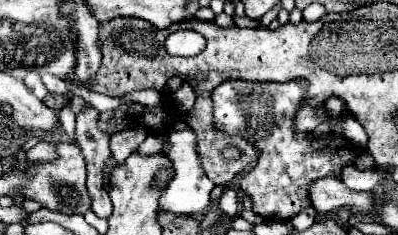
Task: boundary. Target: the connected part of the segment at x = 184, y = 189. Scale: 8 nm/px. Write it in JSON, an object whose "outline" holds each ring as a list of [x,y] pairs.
{"outline":[[[185,121],[175,123],[175,129],[169,131],[163,137],[163,151],[173,161],[175,177],[171,179],[167,191],[163,191],[163,195],[159,199],[159,207],[167,209],[171,213],[177,213],[177,215],[195,215],[195,213],[205,211],[211,203],[209,193],[215,185],[205,177],[205,171],[201,167],[201,157],[197,153],[197,135],[195,135],[195,131]]]}

